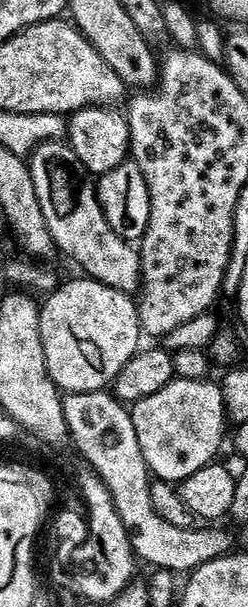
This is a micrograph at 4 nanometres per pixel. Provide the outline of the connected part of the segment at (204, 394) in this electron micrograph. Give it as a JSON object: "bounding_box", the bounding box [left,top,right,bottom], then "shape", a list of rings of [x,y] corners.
{"bounding_box":[132,379,228,483],"shape":[[[176,379],[164,391],[148,395],[132,407],[136,439],[140,439],[140,451],[148,463],[151,474],[157,480],[181,483],[196,471],[211,464],[222,449],[222,440],[227,440],[228,418],[221,384],[213,380],[183,381]]]}

